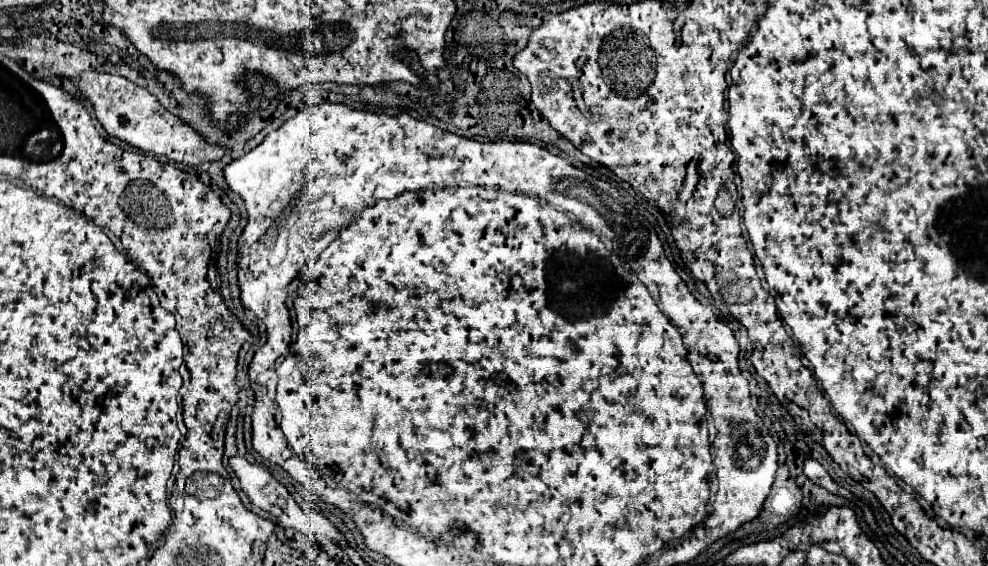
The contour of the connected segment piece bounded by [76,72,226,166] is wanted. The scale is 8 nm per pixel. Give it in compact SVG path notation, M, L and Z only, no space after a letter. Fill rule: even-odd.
M82 72L76 82L76 88L86 100L90 100L94 114L98 122L104 126L104 130L110 136L120 138L134 148L140 148L156 156L166 156L174 162L184 162L190 166L204 166L212 160L218 160L226 152L222 146L208 144L198 132L194 132L180 118L162 108L160 102L146 88L140 88L122 76Z

